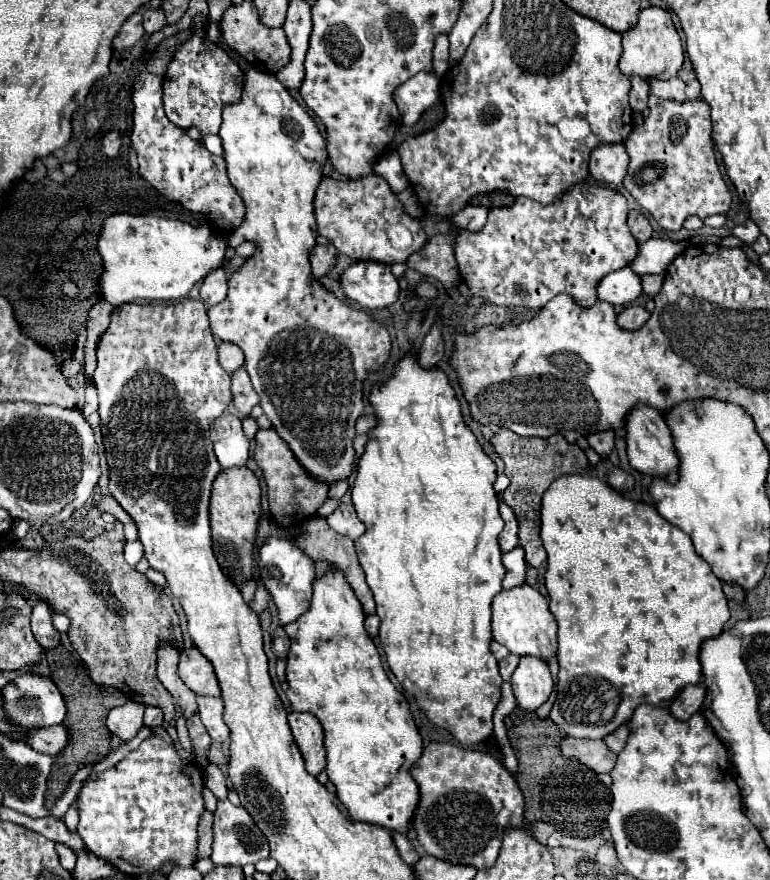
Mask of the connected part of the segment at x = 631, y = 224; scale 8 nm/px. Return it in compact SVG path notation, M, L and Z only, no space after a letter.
M630 210L628 212L628 228L630 228L632 236L638 240L638 244L652 238L652 226L650 226L648 218L640 210Z

